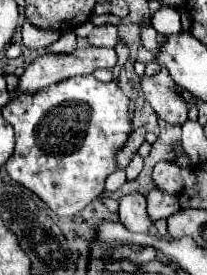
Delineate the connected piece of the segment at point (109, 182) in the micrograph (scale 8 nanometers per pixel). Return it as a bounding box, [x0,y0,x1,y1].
[105,170,126,192]

